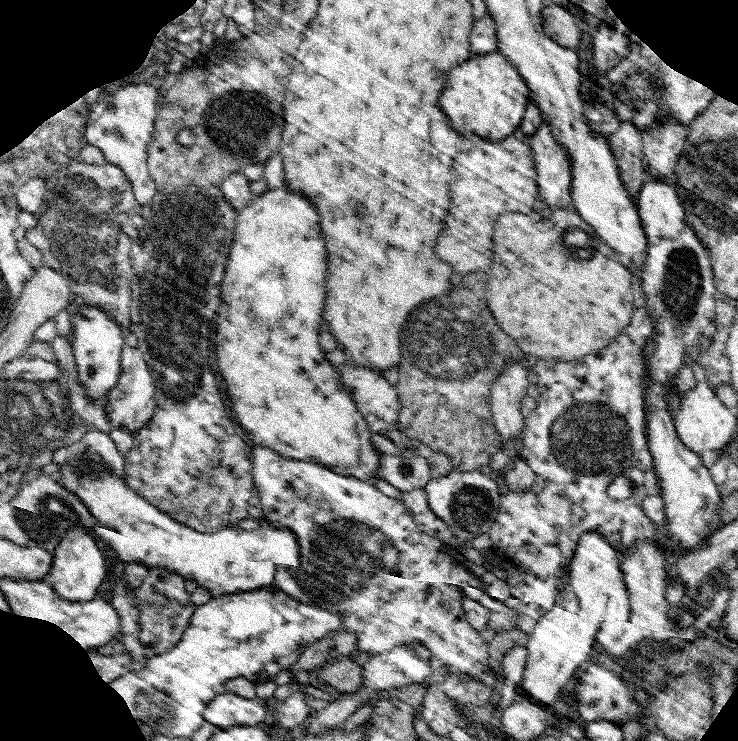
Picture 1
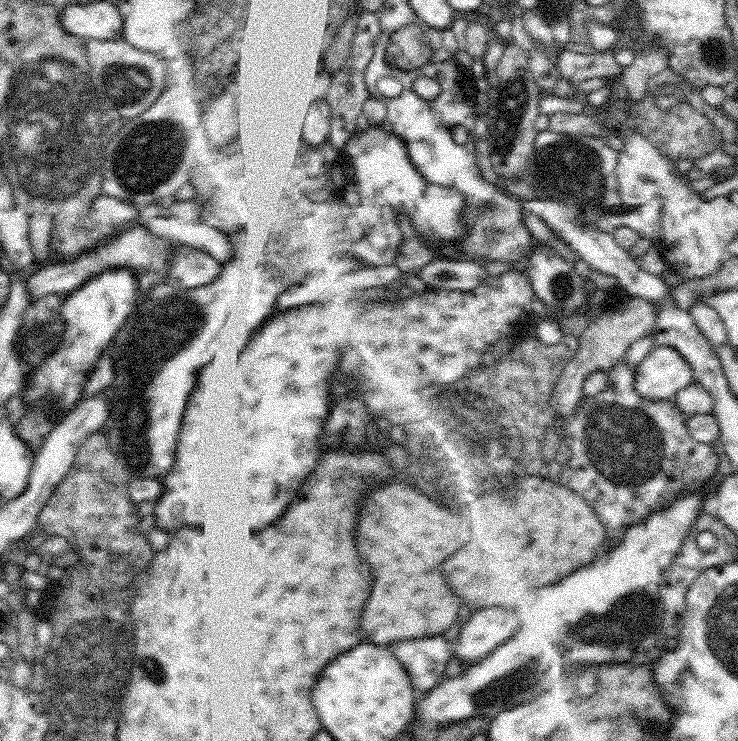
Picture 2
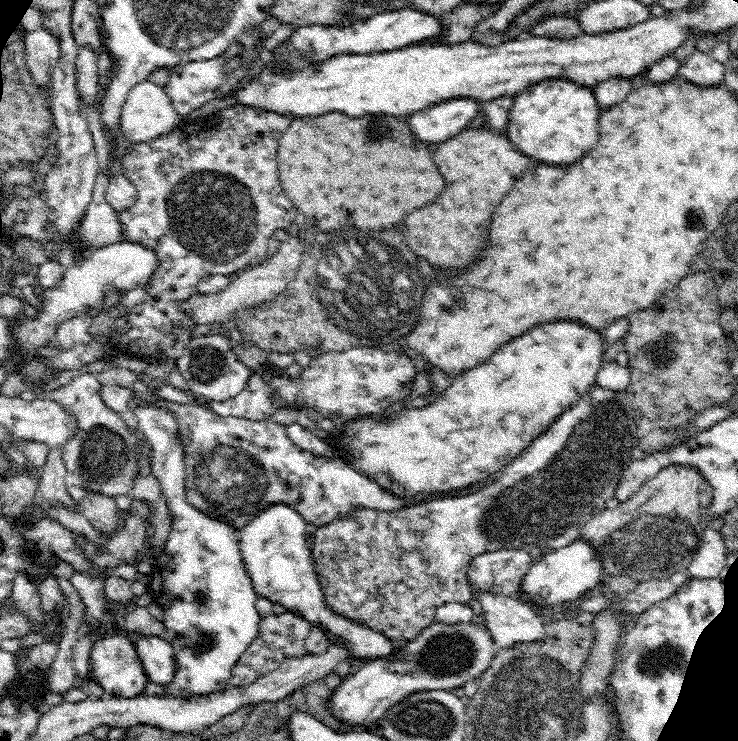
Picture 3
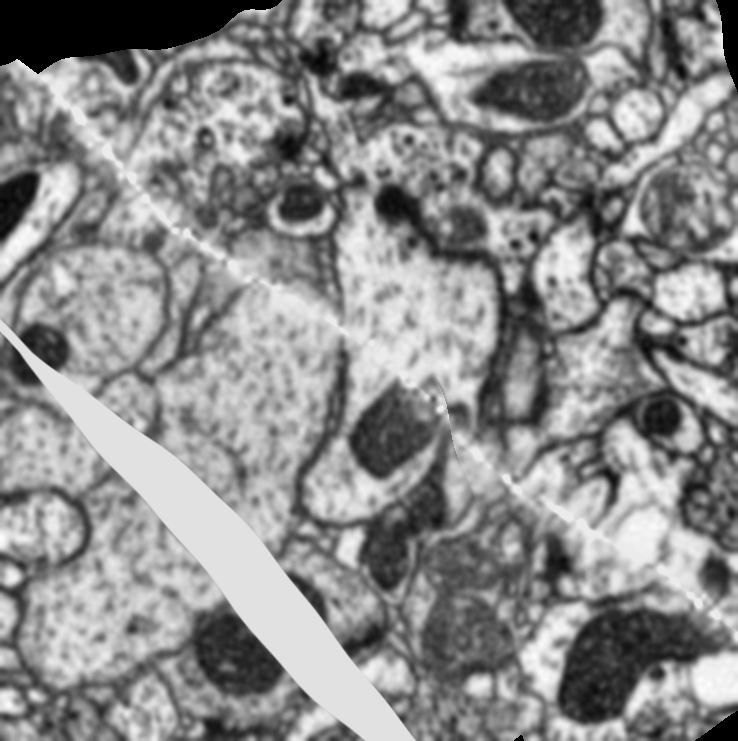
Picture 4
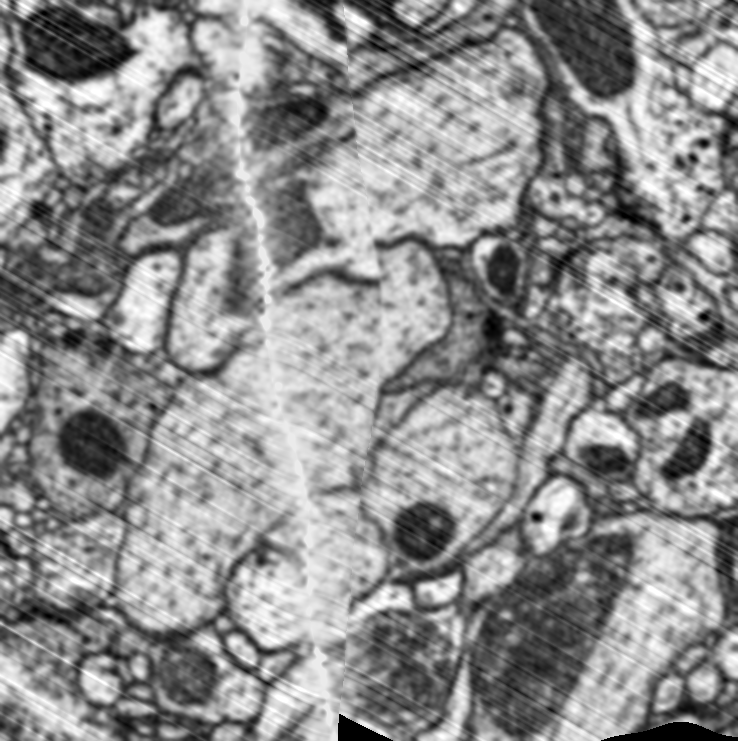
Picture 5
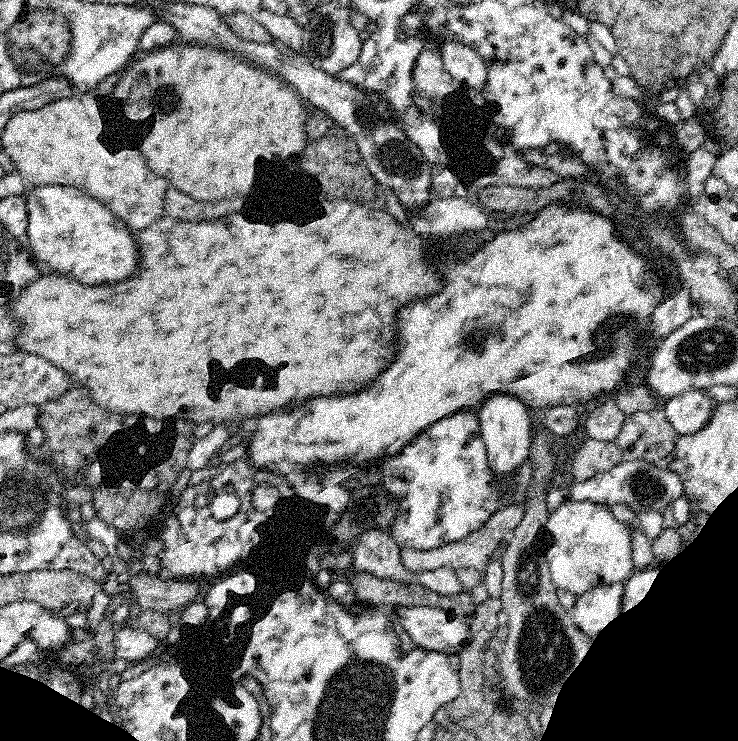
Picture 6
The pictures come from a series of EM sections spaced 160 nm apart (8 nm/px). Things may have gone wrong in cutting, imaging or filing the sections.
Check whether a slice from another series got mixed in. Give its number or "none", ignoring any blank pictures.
none

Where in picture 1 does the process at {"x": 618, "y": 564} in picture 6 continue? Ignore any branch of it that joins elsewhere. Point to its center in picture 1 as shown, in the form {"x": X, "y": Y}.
{"x": 81, "y": 625}

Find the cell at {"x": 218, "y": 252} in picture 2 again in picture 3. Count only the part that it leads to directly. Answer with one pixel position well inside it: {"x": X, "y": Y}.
{"x": 507, "y": 619}

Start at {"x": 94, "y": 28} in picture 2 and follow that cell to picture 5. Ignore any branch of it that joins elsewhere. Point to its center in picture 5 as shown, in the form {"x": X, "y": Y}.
{"x": 307, "y": 25}

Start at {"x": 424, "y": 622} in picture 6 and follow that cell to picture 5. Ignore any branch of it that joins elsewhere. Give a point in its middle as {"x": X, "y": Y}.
{"x": 180, "y": 101}

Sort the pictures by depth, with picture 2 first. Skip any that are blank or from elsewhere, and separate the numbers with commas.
2, 3, 1, 4, 5, 6

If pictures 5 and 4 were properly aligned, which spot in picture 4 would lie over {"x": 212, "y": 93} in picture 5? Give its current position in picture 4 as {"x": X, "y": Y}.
{"x": 604, "y": 449}

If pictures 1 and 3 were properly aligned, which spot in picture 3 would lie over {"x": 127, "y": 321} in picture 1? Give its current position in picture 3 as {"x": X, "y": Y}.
{"x": 551, "y": 547}

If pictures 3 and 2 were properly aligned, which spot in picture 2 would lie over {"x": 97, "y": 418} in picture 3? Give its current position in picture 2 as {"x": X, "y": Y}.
{"x": 637, "y": 212}

